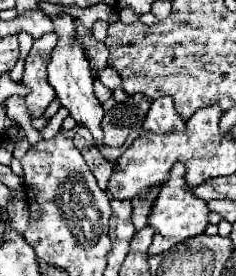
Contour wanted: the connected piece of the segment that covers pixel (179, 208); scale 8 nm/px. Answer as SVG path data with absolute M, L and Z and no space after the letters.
M175 164L173 170L169 172L169 178L161 184L161 190L153 202L153 208L147 216L147 224L155 230L153 234L153 244L149 246L149 254L161 254L167 252L169 248L173 248L175 244L179 244L181 240L189 238L189 236L197 236L203 234L207 228L207 204L205 200L195 198L191 192L185 190L185 166L183 164Z

